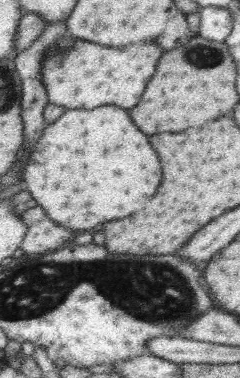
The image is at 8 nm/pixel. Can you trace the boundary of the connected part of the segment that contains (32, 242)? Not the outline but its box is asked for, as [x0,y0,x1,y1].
[20,205,77,256]

